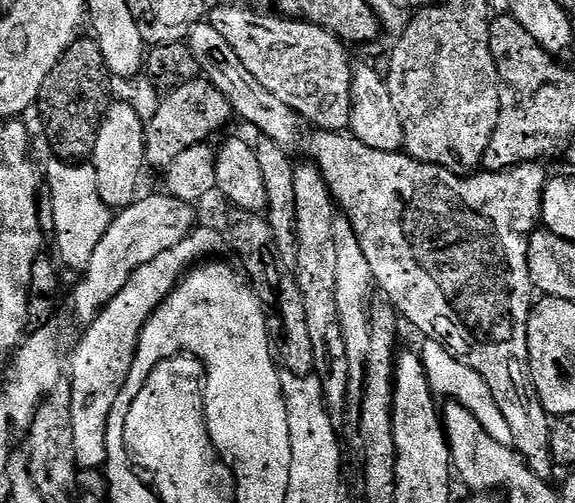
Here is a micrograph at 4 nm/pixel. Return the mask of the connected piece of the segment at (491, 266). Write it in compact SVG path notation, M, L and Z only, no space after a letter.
M201 22L194 25L186 43L190 54L194 54L194 62L198 62L203 79L210 81L218 90L222 90L222 94L230 102L232 111L237 117L241 116L250 127L257 128L257 133L260 136L273 139L285 152L295 154L296 151L300 151L304 155L301 157L307 158L316 165L316 169L320 171L325 183L328 184L328 189L332 192L339 211L347 216L348 221L352 224L354 234L362 246L362 254L366 254L366 262L370 262L375 287L381 288L388 295L385 296L387 303L391 304L403 319L405 316L421 332L421 337L437 340L443 348L447 348L452 353L457 362L462 366L470 366L470 370L474 370L484 379L494 402L498 402L498 410L502 410L502 418L506 418L506 422L510 426L511 447L515 448L518 455L528 463L530 470L534 470L534 474L538 474L538 478L551 481L553 479L552 468L554 469L552 447L550 446L553 421L550 419L548 411L542 406L536 387L532 384L532 365L528 362L528 315L532 313L534 307L534 289L528 273L528 237L537 231L544 187L547 186L550 179L550 172L543 168L545 165L540 162L527 163L506 169L504 172L480 170L475 174L463 176L461 173L451 172L433 164L418 162L413 156L409 156L403 151L383 153L382 150L372 150L351 134L313 130L306 126L303 118L296 115L294 109L286 106L286 102L282 102L282 98L270 94L270 90L266 90L266 86L262 86L262 82L258 82L258 78L254 78L254 74L250 74L250 70L246 70L246 66L242 66L242 58L238 58L238 54L234 54L234 46L230 46L230 42L226 42L226 38L222 38L222 34L218 34L218 30L214 30L212 24Z

